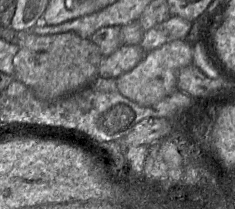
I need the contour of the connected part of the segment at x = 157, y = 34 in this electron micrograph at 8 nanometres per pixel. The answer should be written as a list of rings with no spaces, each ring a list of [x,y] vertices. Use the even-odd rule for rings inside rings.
[[[170,16],[166,21],[145,31],[140,46],[151,51],[175,40],[184,40],[192,27],[192,22],[179,16]]]

